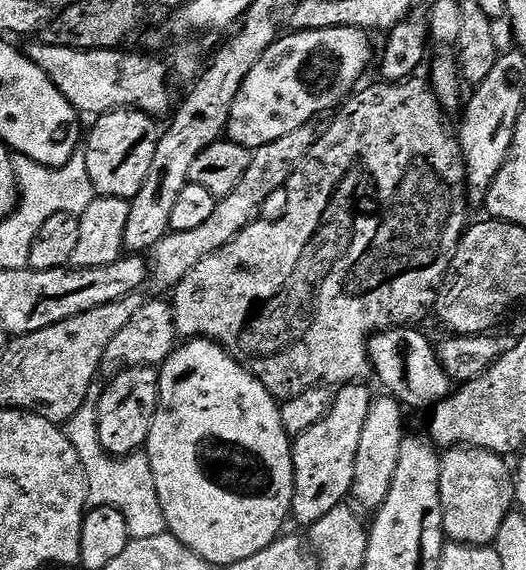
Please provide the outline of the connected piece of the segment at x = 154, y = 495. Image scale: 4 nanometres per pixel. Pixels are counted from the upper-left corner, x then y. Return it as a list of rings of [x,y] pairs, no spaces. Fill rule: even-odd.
[[[86,400],[76,416],[69,419],[67,433],[75,452],[79,452],[79,460],[85,469],[89,485],[88,505],[110,506],[123,512],[130,539],[151,540],[151,536],[166,533],[165,513],[161,507],[159,492],[155,488],[155,476],[151,472],[148,453],[128,454],[126,458],[115,458],[108,454],[99,440],[97,403],[93,400]]]

